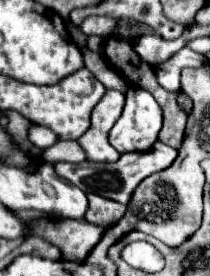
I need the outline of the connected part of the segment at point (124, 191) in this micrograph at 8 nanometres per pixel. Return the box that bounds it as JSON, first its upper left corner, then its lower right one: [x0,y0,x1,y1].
[55,141,177,203]

